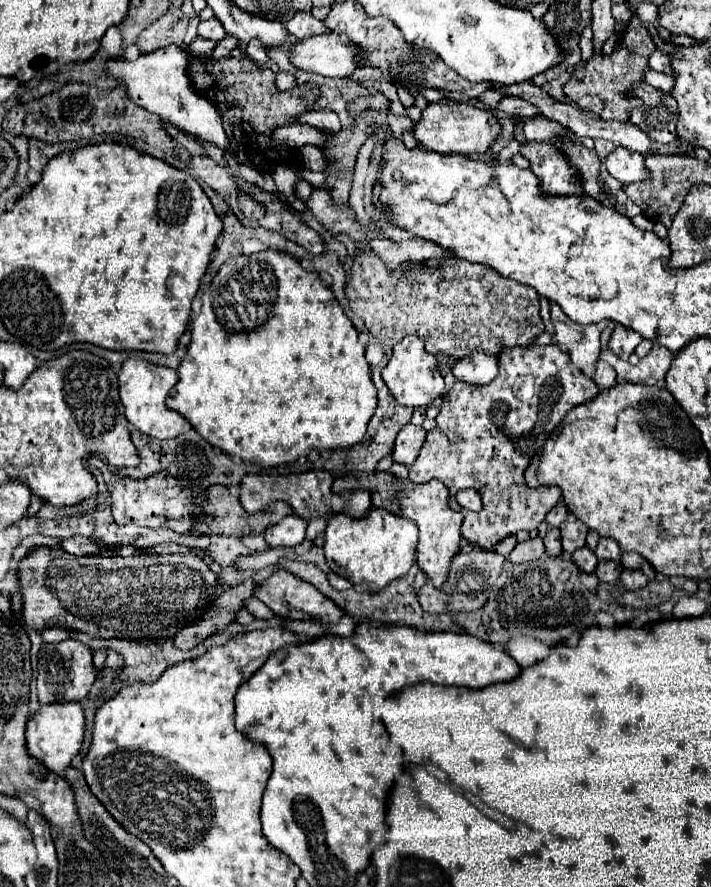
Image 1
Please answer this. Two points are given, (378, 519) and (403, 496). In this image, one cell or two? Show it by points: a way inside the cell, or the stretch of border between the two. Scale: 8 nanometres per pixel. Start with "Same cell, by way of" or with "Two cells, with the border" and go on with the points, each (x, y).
Two cells, with the border (372, 508), (380, 508), (386, 510), (387, 512), (390, 512), (391, 514), (408, 518), (417, 525), (418, 545), (416, 549), (416, 562)

